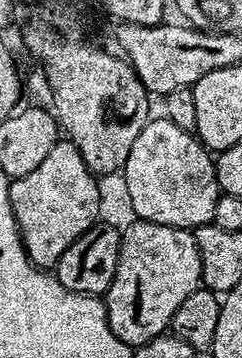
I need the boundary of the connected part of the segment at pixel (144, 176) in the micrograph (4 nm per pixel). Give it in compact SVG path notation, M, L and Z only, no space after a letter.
M154 117L140 129L140 137L128 153L124 174L132 209L141 222L197 229L213 220L220 194L214 159L197 134L180 129L170 119Z

